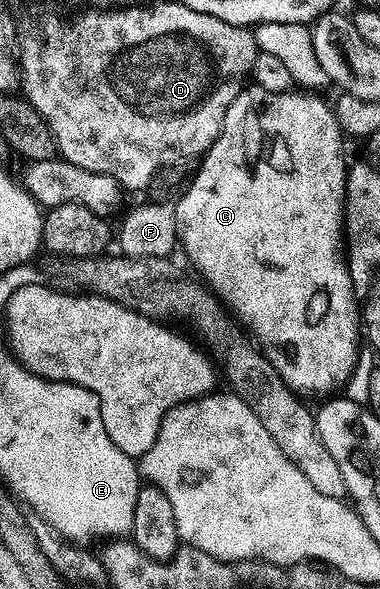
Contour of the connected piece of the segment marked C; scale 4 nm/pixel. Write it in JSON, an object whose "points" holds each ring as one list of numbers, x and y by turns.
{"points":[[254,83,248,84,244,89,242,89,241,92,239,92,237,99,233,99,233,103,229,107,229,111,227,112,225,119,223,120,223,126,221,127,221,131,219,132,219,137,216,139,216,141,213,142,211,148,203,154,201,158,201,164,203,164,203,166,201,166,200,169,196,171,195,178,193,178,191,181,191,186,189,186,189,181,189,184,182,190,182,192,178,194,177,200,174,202,175,222,177,223,177,231,179,232,179,245,181,246,181,249,184,249,184,251,187,252,187,257,189,260,191,260,192,267,196,269,196,271,194,270,194,272,198,274,200,278,202,278,207,288,210,289,211,292,219,298,220,302,222,302,222,304,226,306,226,308,230,310,232,314,234,314,234,316,237,318,238,324,242,326,242,328,246,330,246,332,250,334,250,336,254,338,254,340,258,342,260,346,262,346,261,352,263,356,269,359,269,363,277,371,277,375,281,375,283,382,287,384,288,387,292,389,292,391,294,391,294,393,300,394,304,398,323,396,323,398,326,398,328,395,338,394,335,392,337,392,338,389,340,392,340,390,342,390,344,386,346,386,347,381,350,379,351,373,353,372,355,367,355,362,359,357,359,350,361,348,361,305,358,300,355,302,354,283,356,282,353,280,353,276,350,273,348,257,345,252,344,201,346,199,346,179,349,168,349,161,346,161,346,159,343,158,343,141,345,142,345,134,337,123,334,108,332,108,332,106,328,104,328,102,326,105,326,103,323,102,319,97,322,96,308,95,303,91,274,93,273,91,265,91,262,87]]}

